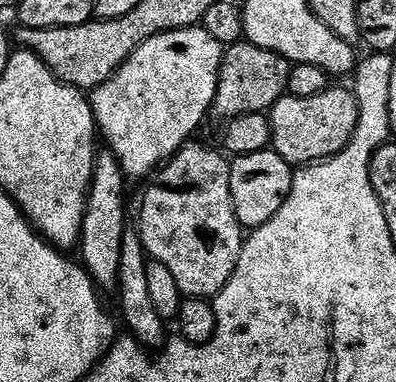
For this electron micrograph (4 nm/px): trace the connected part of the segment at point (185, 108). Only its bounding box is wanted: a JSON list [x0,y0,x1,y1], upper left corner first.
[90,27,225,179]

